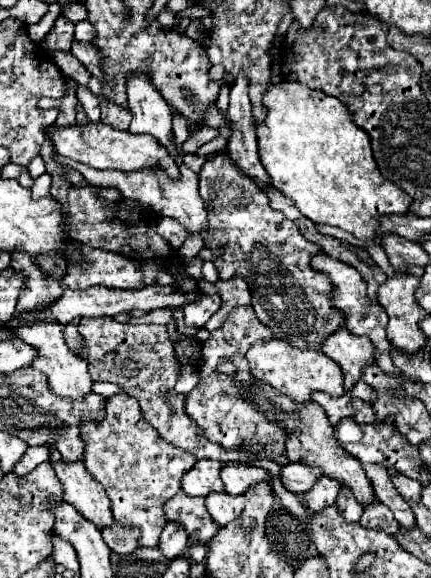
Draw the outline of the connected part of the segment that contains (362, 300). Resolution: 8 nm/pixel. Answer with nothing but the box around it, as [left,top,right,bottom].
[311,252,401,376]

